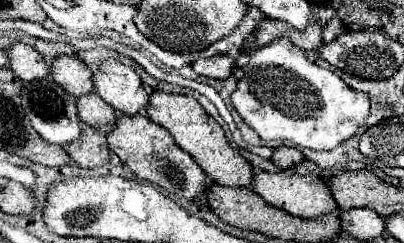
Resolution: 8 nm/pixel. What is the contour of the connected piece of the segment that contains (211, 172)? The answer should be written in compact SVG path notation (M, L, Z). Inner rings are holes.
M156 89L150 93L146 113L154 123L162 125L174 137L178 147L184 149L210 179L226 187L250 187L254 175L252 165L236 149L228 145L224 129L200 107L200 103L194 97L164 93Z

